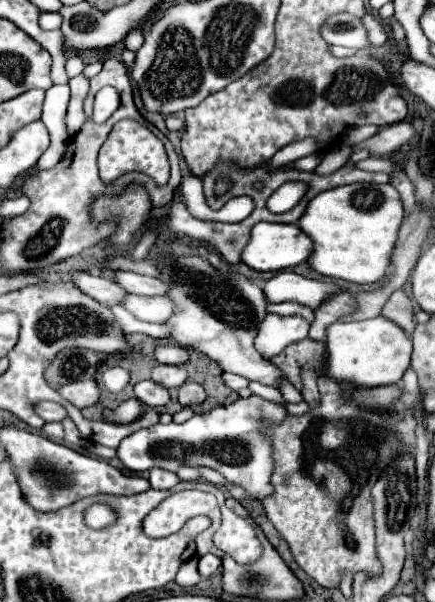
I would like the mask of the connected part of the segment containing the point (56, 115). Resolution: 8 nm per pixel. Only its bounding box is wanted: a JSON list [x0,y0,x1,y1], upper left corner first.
[37,85,69,169]

